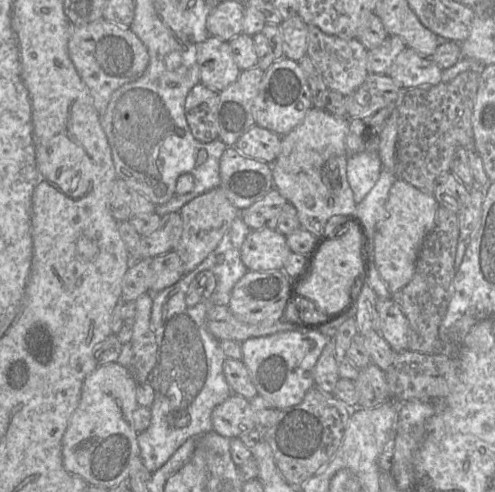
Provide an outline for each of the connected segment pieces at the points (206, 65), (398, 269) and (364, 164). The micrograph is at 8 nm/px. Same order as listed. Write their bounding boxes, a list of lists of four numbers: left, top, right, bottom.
[[197,35,241,92],[373,180,439,294],[347,152,382,204]]

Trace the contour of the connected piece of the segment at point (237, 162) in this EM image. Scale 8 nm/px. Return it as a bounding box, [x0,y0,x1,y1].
[219,147,274,210]

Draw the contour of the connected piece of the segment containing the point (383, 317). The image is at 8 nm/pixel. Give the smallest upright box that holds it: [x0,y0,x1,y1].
[377,298,408,353]

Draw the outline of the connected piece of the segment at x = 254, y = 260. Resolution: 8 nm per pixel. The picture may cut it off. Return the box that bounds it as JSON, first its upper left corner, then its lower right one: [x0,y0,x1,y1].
[241,229,292,272]

